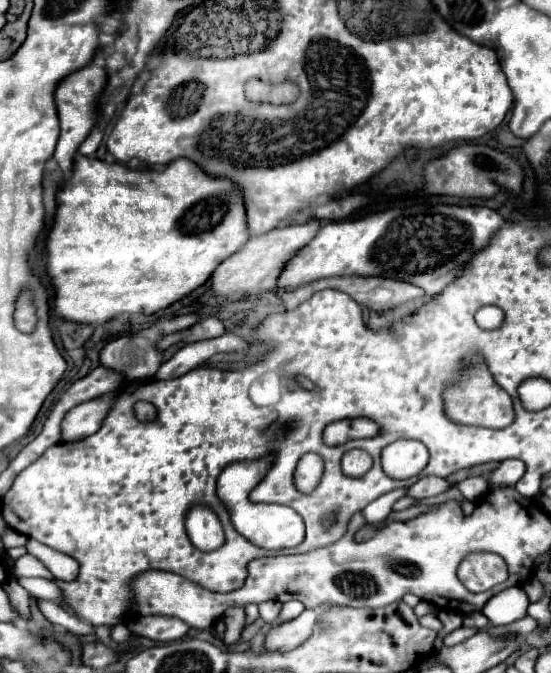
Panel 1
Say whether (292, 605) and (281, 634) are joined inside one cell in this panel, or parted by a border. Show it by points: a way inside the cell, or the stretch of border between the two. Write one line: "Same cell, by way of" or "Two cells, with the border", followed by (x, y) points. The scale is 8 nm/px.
Two cells, with the border (277, 622), (293, 620), (293, 618), (300, 616), (306, 609)

